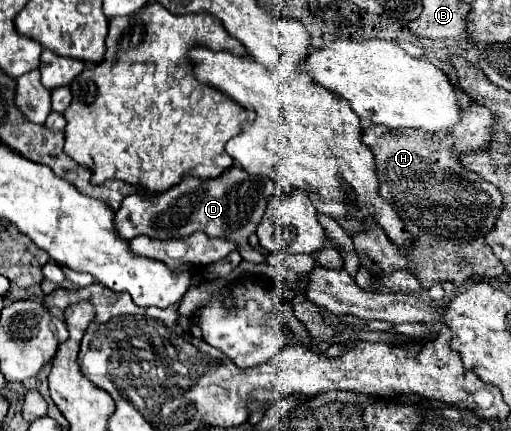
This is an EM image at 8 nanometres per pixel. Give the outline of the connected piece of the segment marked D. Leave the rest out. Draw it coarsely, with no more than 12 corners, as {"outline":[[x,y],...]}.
{"outline":[[234,164],[214,180],[186,176],[116,212],[120,236],[240,240],[244,260],[282,190]]}

